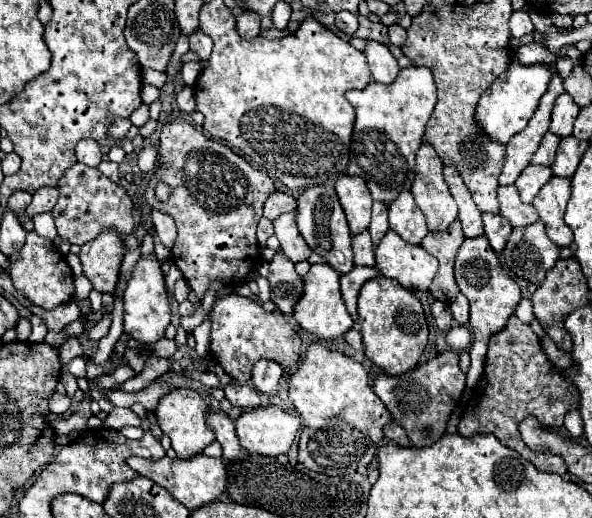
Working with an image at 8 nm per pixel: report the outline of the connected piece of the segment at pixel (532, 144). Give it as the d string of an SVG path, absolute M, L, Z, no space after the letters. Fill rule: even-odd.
M549 65L549 69L551 69L553 77L549 81L549 87L547 87L545 95L539 101L539 107L535 109L527 127L521 133L517 133L515 137L511 137L511 141L505 145L507 153L505 153L503 171L499 175L501 185L515 183L515 179L521 175L521 171L529 165L529 161L531 161L533 153L537 151L543 135L549 131L553 101L563 93L563 85L561 85L563 81L561 81L561 75L557 71L557 67Z

